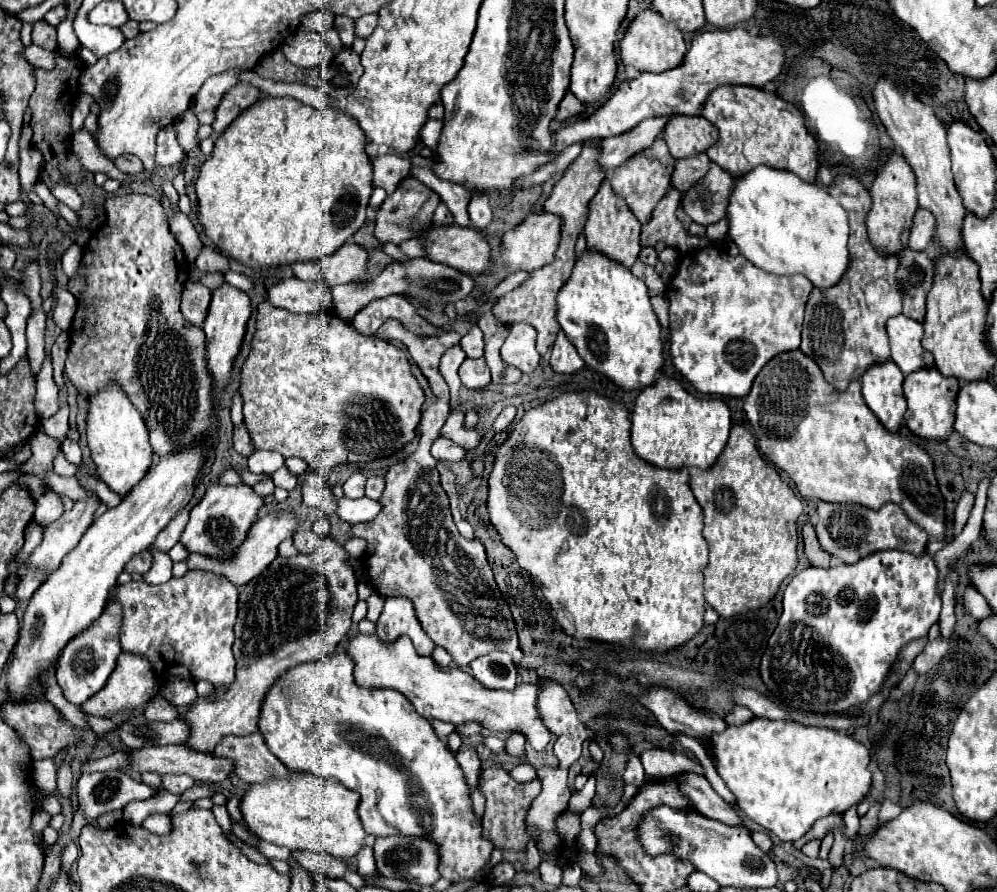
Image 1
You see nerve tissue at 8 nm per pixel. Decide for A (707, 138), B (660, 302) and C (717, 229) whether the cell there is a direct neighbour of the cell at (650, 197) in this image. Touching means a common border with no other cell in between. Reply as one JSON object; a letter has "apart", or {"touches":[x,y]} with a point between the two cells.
{"A":{"touches":[668,148]},"B":"apart","C":"apart"}

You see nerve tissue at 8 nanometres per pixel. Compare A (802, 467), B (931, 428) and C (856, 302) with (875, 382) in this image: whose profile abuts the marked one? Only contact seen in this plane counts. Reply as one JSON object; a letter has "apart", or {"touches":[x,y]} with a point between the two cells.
{"A":{"touches":[872,411]},"B":{"touches":[905,399]},"C":{"touches":[873,365]}}

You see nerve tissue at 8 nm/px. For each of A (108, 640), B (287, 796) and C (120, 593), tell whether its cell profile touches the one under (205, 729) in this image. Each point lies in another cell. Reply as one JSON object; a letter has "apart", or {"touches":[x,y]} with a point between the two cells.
{"A":"apart","B":"apart","C":{"touches":[233,643]}}

